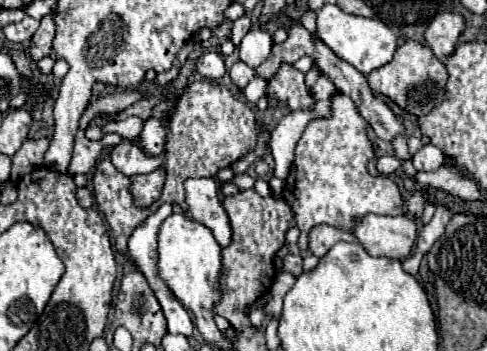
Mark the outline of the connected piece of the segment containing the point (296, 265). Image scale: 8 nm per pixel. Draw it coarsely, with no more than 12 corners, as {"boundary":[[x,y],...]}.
{"boundary":[[288,253],[284,261],[284,271],[302,273],[302,257]]}

